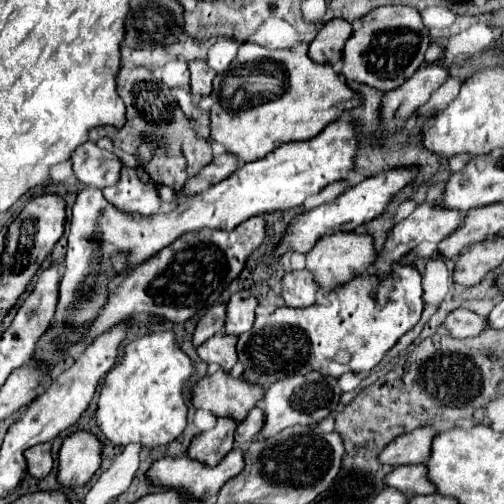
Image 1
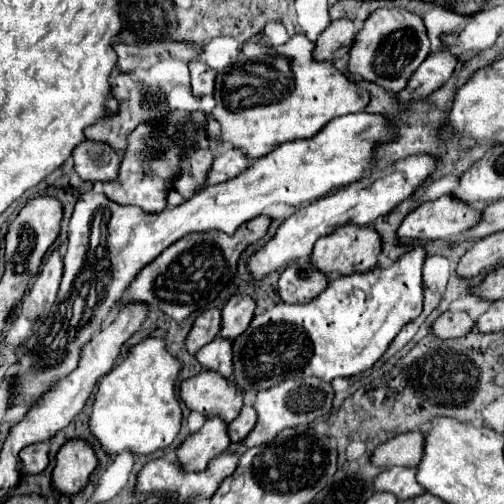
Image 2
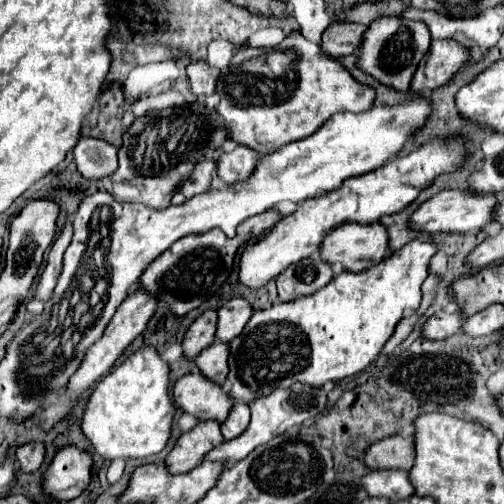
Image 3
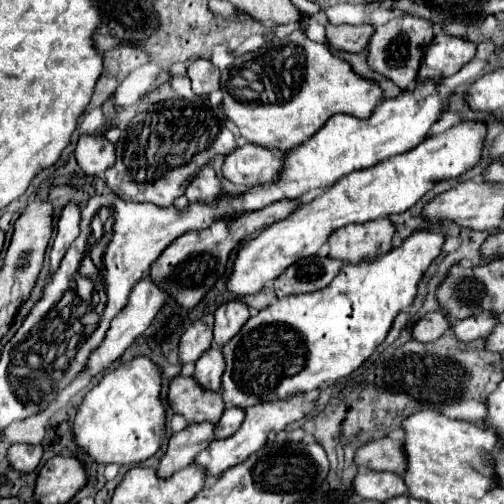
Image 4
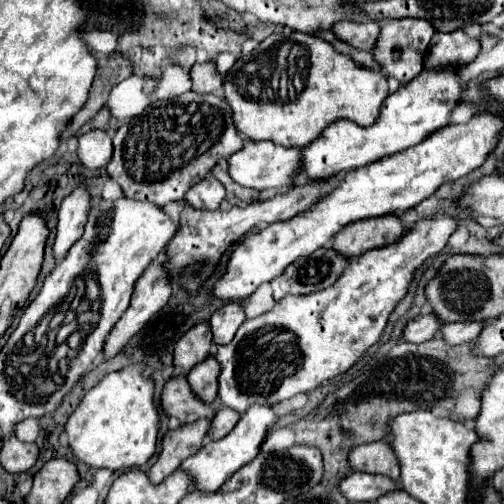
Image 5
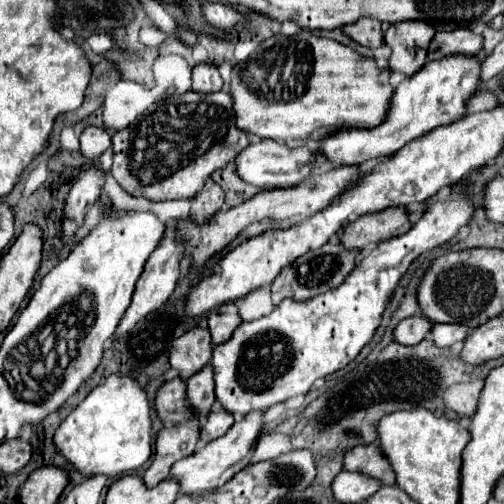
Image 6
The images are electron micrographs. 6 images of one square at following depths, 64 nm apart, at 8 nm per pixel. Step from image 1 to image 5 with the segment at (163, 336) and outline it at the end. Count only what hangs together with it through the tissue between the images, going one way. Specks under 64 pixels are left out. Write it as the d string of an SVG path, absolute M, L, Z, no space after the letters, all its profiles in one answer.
M130 364L104 376L86 392L80 406L68 418L66 434L70 450L92 468L132 468L146 464L156 452L160 426L158 406L154 406L154 380L144 374L146 364Z

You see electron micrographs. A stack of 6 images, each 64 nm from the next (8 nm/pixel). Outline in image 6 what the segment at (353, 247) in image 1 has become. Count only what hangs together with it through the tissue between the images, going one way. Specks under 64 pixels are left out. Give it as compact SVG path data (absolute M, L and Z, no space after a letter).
M388 208L386 212L360 216L352 224L348 224L340 234L340 242L352 250L364 250L378 242L390 240L392 236L400 236L402 232L408 230L410 230L410 222L406 210Z

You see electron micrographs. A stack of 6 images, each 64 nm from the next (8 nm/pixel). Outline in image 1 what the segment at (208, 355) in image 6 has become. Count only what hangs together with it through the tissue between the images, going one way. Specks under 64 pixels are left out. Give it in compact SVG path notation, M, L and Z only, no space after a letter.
M226 304L212 306L198 322L194 332L194 346L204 344L210 336L224 332L224 320L226 320Z

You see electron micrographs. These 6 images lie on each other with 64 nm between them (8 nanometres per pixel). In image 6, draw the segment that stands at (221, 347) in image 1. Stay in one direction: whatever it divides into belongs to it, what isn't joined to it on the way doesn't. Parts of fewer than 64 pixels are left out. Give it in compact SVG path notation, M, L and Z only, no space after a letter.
M206 364L200 372L192 374L188 380L188 400L192 400L190 404L194 404L198 416L204 416L210 412L210 406L216 400L214 394L214 372L212 372L212 364Z

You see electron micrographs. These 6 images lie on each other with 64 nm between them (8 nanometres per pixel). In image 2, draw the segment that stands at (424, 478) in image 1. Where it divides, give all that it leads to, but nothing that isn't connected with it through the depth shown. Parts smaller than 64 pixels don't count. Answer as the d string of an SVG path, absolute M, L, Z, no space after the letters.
M388 468L374 480L374 486L378 492L396 494L400 502L424 492L416 480L416 468Z

